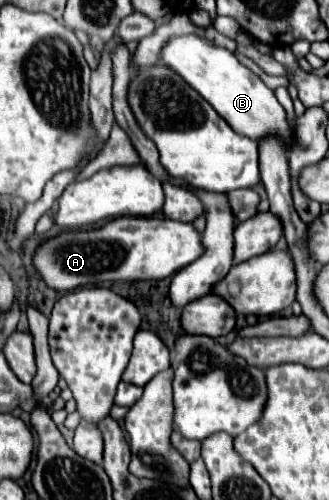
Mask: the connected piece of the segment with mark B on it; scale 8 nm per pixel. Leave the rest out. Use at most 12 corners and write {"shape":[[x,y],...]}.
{"shape":[[196,34],[160,62],[242,136],[278,132],[286,112],[238,58]]}

